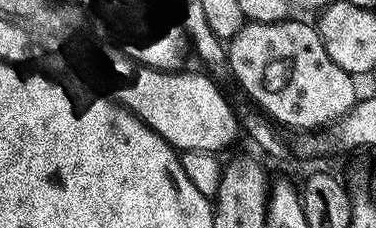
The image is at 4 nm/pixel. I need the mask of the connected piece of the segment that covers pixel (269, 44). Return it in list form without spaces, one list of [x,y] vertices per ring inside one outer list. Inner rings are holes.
[[[250,22],[238,34],[228,39],[227,51],[232,77],[249,93],[254,107],[260,108],[274,123],[282,122],[293,132],[317,132],[337,121],[358,101],[354,75],[348,74],[331,56],[323,44],[316,25],[305,22]]]

